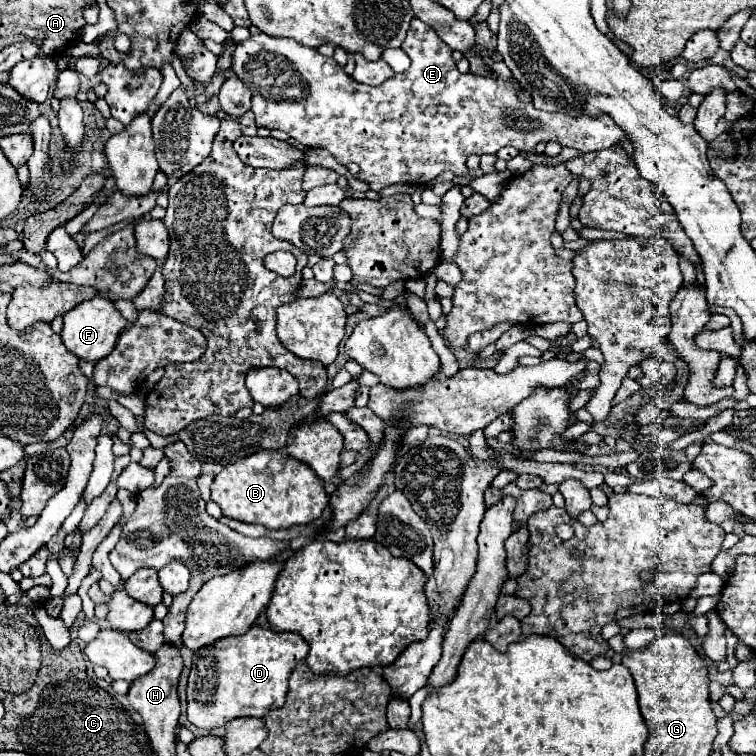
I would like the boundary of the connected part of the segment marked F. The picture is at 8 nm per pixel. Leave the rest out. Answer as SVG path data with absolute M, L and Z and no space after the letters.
M100 295L80 303L76 309L68 311L62 319L64 319L64 327L62 327L60 337L66 345L66 349L72 351L82 361L98 361L98 359L106 357L114 349L118 333L128 325L128 321L116 311L114 303Z

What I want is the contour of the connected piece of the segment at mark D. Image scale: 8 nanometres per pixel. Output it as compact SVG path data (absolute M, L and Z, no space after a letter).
M252 625L246 633L218 639L212 645L200 647L192 655L192 669L188 677L188 721L202 729L214 729L226 725L236 717L264 717L272 709L282 707L288 693L288 677L292 669L306 659L310 645L292 631L276 633L260 625Z

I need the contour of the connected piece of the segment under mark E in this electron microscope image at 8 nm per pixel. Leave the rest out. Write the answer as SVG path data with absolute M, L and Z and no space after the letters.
M416 17L410 23L408 37L402 43L402 51L410 55L410 69L404 73L396 73L392 79L384 81L378 87L370 87L356 83L332 57L324 57L322 53L318 53L318 49L304 47L292 39L276 39L258 33L242 43L236 43L232 71L252 91L252 111L256 115L256 125L286 131L292 139L306 147L326 149L340 165L358 163L360 171L356 179L364 181L376 193L396 183L426 185L442 171L452 171L456 177L466 175L468 155L496 153L504 145L512 145L518 151L528 151L540 141L558 141L582 153L590 153L628 139L624 129L620 129L606 113L600 113L598 117L570 117L558 111L538 111L532 105L520 103L516 97L516 89L502 77L460 73L452 59L452 49L436 35L432 27Z

